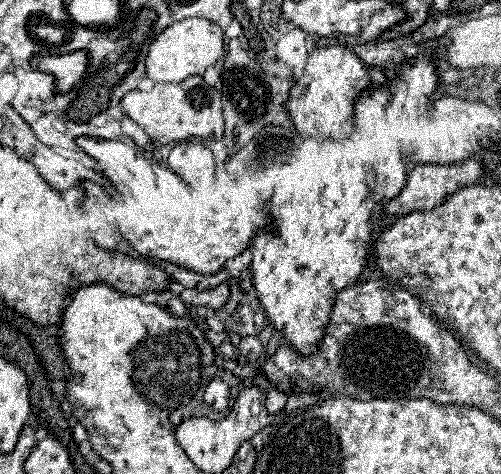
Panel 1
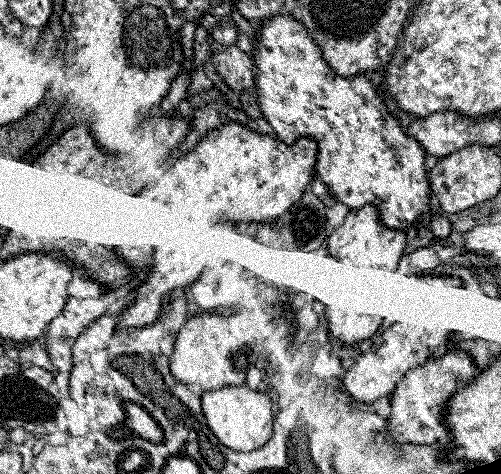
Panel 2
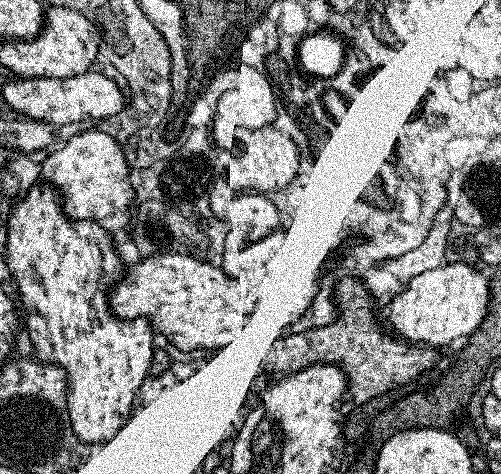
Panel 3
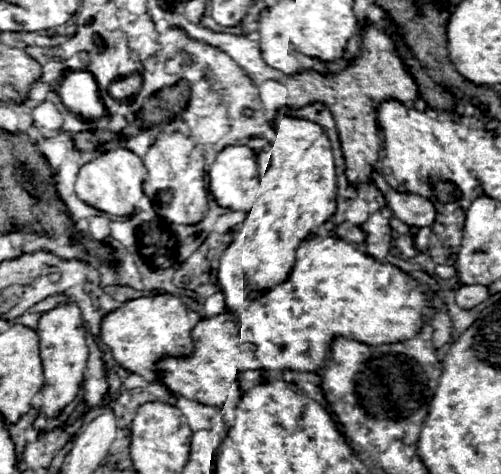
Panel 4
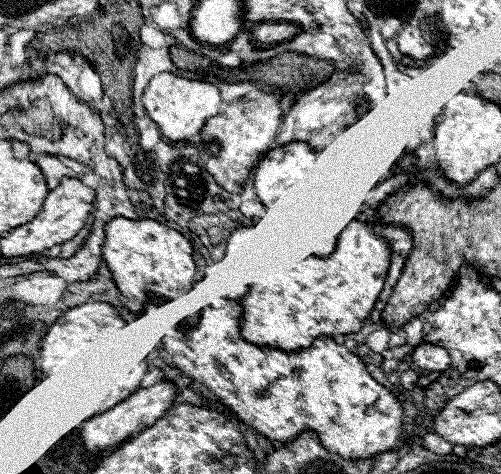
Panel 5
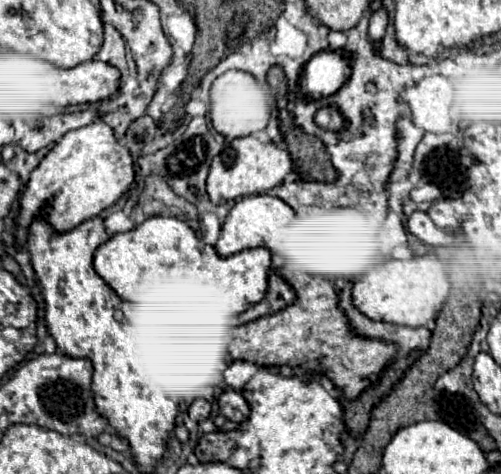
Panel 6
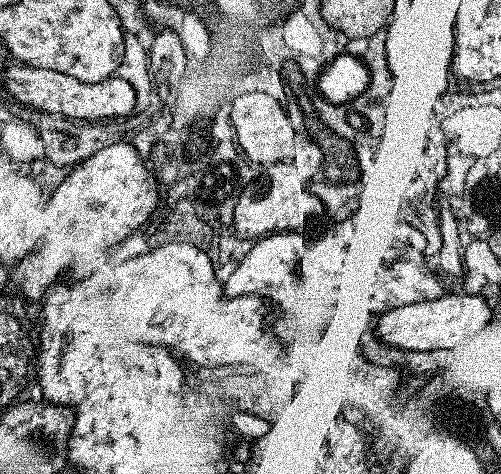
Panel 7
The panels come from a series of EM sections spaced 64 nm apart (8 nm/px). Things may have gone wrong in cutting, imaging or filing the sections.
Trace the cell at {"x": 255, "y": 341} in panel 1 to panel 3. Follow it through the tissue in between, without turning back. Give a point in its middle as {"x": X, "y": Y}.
{"x": 211, "y": 462}

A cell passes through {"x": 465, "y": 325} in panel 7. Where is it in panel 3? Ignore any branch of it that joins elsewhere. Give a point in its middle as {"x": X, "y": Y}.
{"x": 443, "y": 303}

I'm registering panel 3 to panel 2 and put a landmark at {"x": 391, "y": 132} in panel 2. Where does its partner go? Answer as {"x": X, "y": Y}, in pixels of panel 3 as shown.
{"x": 31, "y": 282}

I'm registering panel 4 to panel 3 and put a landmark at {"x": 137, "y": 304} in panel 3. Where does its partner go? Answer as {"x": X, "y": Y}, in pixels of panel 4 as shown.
{"x": 278, "y": 252}

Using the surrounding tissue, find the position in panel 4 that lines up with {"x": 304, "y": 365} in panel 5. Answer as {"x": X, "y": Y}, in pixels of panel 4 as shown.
{"x": 302, "y": 284}

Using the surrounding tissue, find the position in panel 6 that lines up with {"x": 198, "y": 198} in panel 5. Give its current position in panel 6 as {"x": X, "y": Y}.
{"x": 183, "y": 172}

